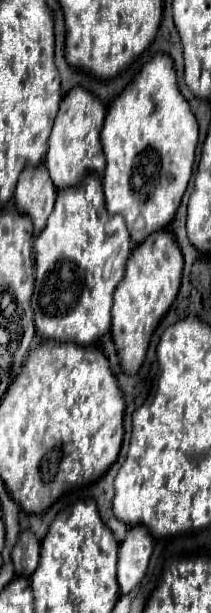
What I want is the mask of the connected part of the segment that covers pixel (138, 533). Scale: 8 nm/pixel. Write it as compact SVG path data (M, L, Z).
M143 526L129 528L127 538L119 548L119 564L117 564L117 580L121 594L129 594L137 588L147 572L149 558L153 552L153 536Z

